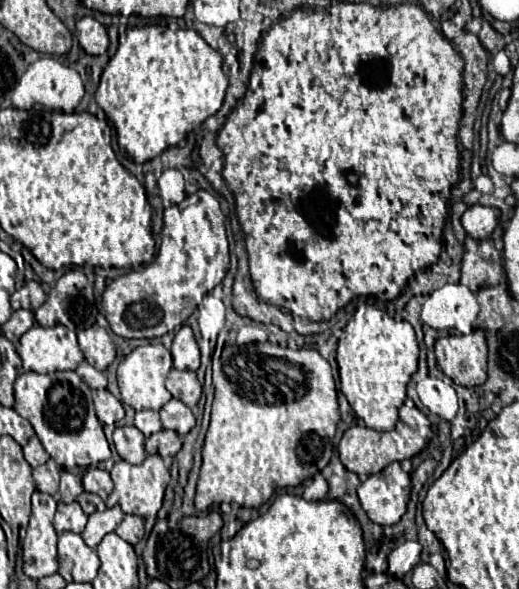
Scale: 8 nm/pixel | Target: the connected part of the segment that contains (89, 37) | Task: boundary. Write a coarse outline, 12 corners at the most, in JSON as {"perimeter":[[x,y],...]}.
{"perimeter":[[93,17],[77,21],[79,45],[89,55],[109,47],[105,27]]}

